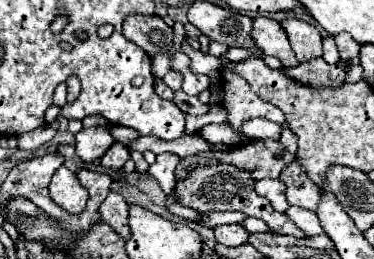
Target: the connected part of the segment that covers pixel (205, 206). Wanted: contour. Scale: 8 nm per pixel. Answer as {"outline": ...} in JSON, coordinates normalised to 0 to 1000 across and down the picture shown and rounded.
{"outline":[[[561,629],[561,645],[529,645],[519,653],[492,699],[471,707],[471,776],[487,784],[492,799],[524,807],[529,822],[556,822],[556,815],[642,815],[652,830],[668,830],[701,846],[722,892],[743,907],[786,907],[786,915],[818,915],[807,884],[797,884],[765,822],[749,822],[722,799],[717,768],[701,768],[679,737],[679,691],[668,660],[642,660],[620,637],[594,637],[594,629]]]}

